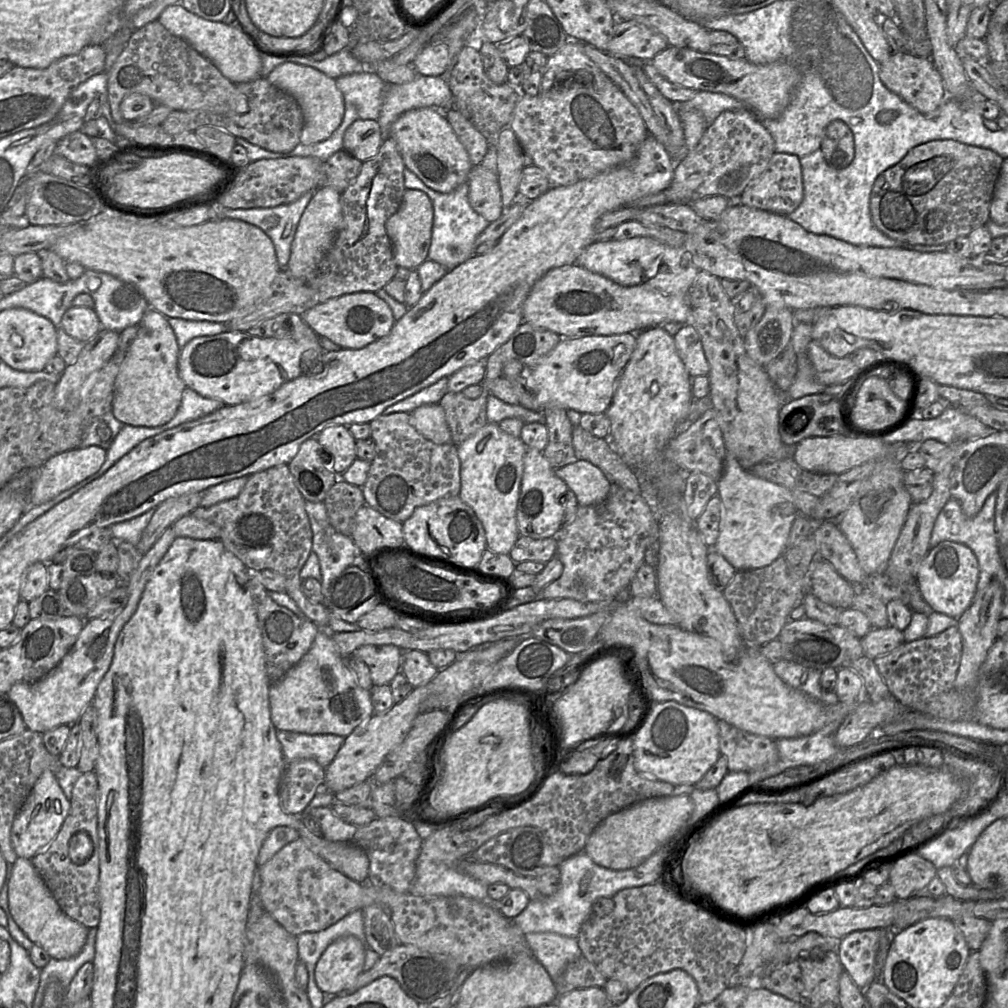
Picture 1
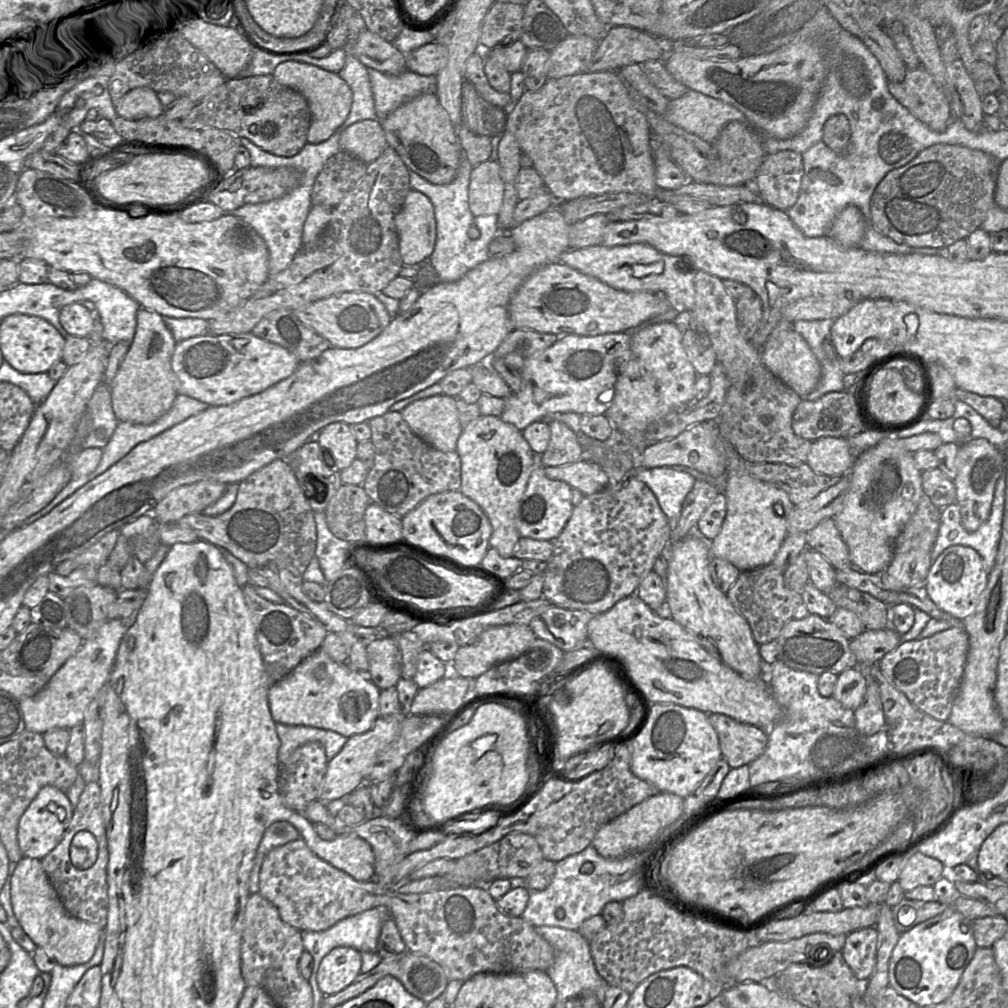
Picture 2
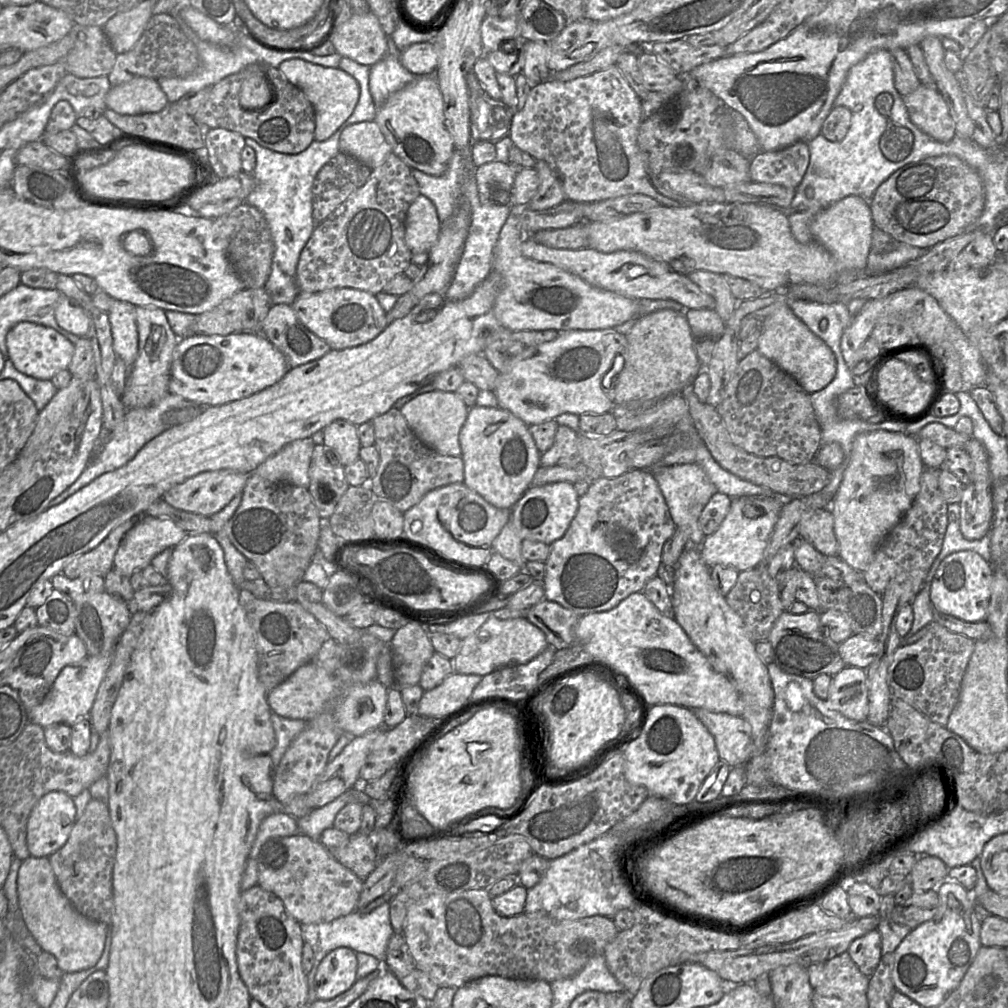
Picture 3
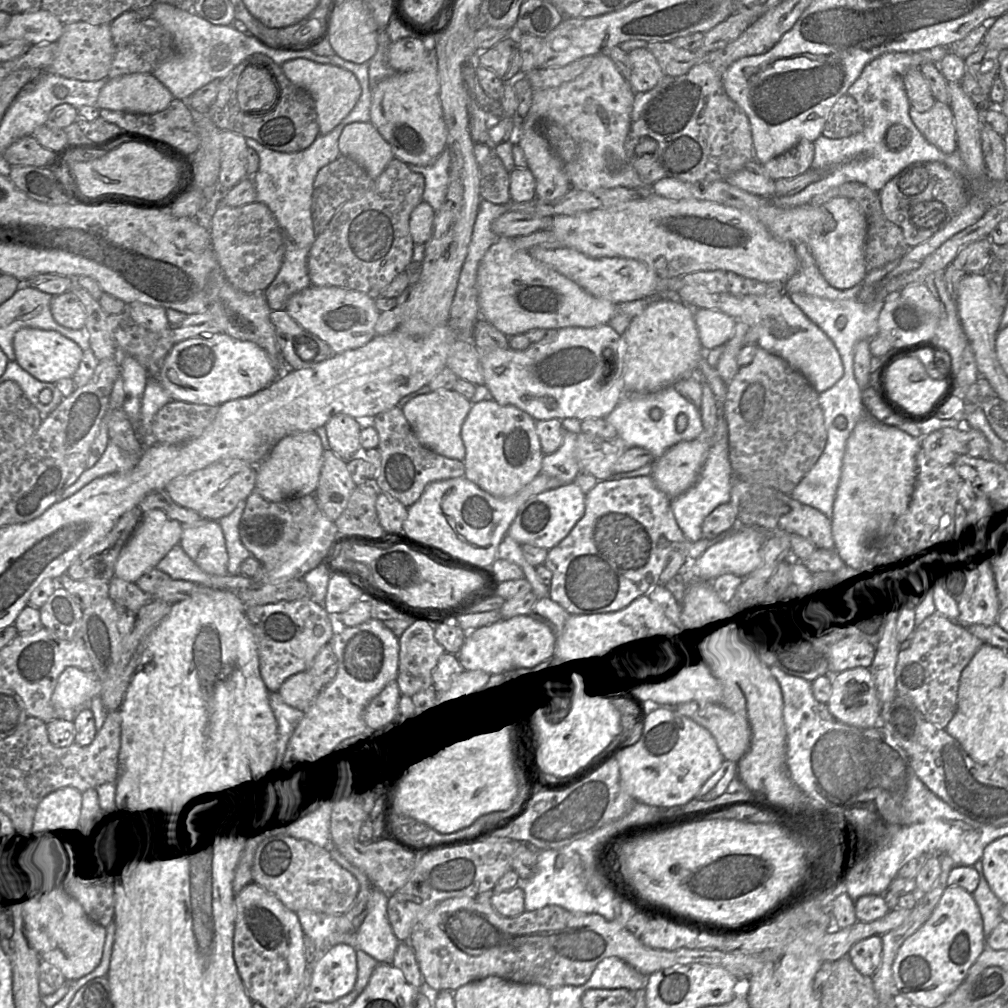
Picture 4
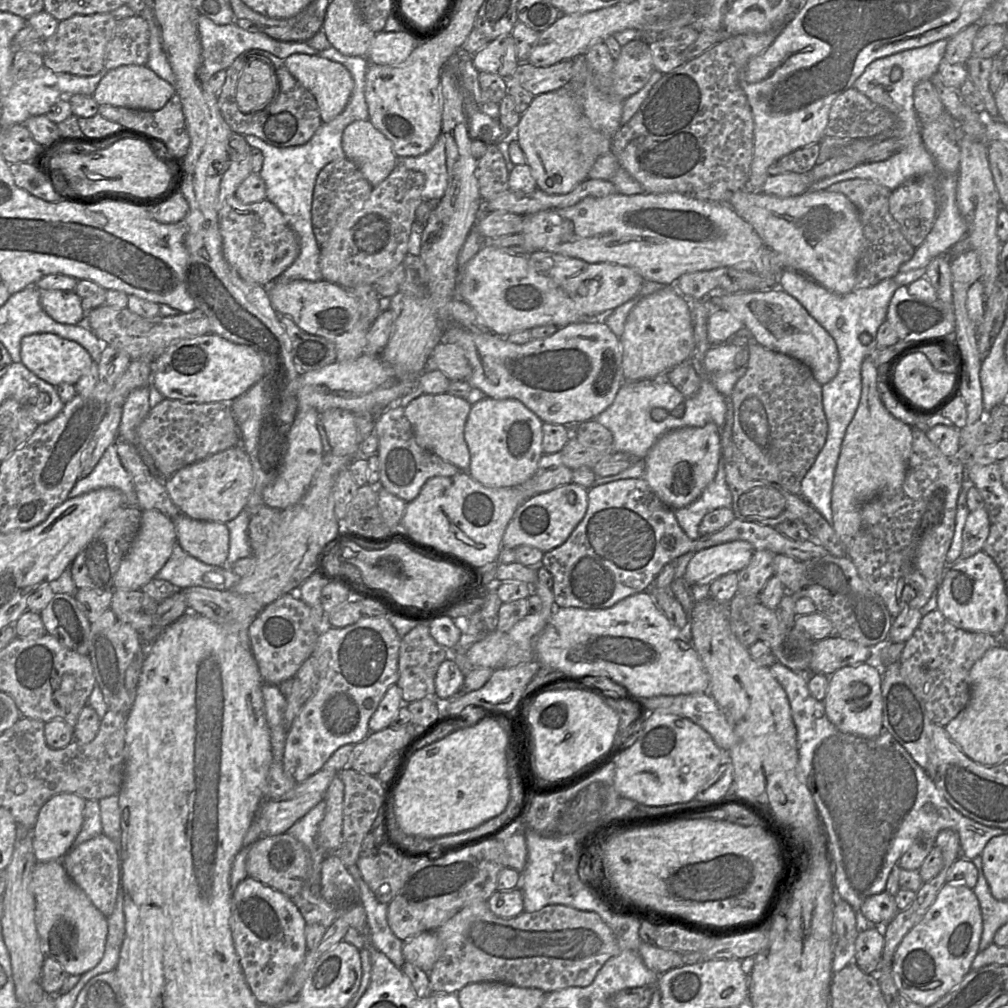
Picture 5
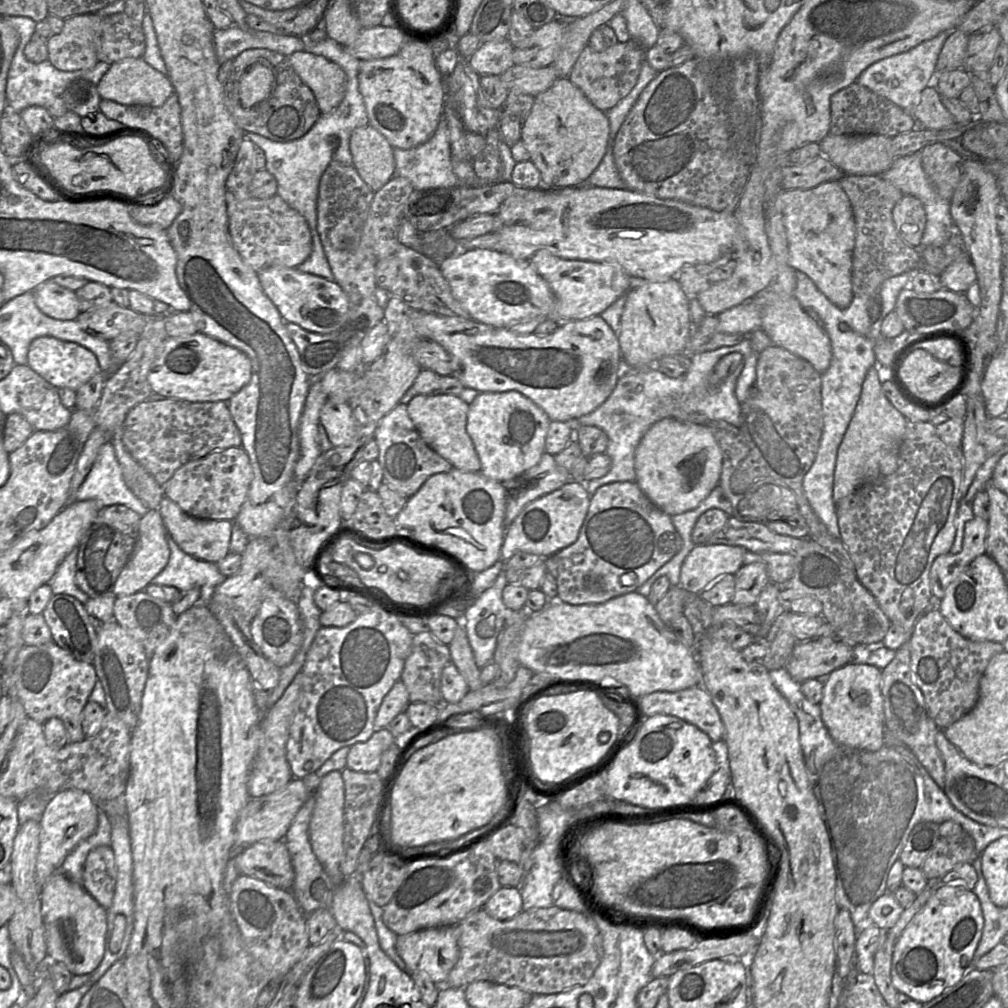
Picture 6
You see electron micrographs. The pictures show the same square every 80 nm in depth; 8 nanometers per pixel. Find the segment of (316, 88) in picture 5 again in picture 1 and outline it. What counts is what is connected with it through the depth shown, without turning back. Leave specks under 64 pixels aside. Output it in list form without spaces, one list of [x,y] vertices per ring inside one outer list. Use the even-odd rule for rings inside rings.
[[[293,62],[278,65],[267,79],[274,86],[291,94],[299,103],[304,116],[304,126],[300,134],[301,144],[310,145],[327,140],[341,125],[345,102],[335,79],[315,68]]]

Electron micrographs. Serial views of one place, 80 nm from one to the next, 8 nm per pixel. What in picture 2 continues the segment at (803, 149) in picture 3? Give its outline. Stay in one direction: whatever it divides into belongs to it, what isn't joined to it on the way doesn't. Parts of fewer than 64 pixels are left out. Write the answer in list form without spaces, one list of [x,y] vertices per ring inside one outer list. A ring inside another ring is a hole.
[[[783,150],[766,155],[754,178],[746,185],[759,195],[762,203],[787,211],[798,200],[803,175],[802,154],[791,150]]]

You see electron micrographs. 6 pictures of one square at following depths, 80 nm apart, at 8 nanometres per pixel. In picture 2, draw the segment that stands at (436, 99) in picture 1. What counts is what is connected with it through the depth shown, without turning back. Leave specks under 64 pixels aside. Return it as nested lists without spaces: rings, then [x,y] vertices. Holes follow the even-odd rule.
[[[369,68],[368,74],[379,121],[408,100],[423,93],[436,94],[436,76],[423,76],[410,70],[394,76],[373,68]]]

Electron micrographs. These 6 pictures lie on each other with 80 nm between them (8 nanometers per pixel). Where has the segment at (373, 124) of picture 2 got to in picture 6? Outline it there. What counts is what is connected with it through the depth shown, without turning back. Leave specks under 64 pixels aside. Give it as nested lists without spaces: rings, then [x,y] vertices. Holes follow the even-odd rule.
[[[370,124],[353,130],[349,147],[354,167],[374,192],[395,175],[394,148]]]

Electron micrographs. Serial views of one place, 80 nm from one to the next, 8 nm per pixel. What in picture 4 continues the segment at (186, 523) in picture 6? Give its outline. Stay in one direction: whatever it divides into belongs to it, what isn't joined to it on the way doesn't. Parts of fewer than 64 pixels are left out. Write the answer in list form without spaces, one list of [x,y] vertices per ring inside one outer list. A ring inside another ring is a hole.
[[[202,519],[196,525],[183,527],[179,545],[203,571],[214,575],[228,573],[226,543],[218,521]]]

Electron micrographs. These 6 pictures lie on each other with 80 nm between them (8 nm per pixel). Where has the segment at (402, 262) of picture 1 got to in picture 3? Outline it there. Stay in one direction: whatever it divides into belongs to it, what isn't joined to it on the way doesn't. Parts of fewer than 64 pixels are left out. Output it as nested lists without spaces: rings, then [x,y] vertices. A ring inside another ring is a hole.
[[[420,194],[409,206],[405,218],[405,243],[412,254],[428,253],[441,228],[435,205]]]

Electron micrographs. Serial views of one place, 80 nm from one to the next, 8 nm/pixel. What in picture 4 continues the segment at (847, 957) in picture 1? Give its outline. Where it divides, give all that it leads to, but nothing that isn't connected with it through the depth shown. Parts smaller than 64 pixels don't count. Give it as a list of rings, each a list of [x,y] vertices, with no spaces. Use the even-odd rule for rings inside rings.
[[[872,935],[855,943],[848,956],[862,975],[872,977],[880,965],[882,950],[882,937]]]

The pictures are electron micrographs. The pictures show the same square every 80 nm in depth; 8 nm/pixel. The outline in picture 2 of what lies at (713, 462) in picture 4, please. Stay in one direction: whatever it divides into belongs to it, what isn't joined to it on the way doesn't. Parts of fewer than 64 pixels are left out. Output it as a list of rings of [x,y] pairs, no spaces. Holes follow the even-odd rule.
[[[672,467],[635,468],[636,477],[655,494],[673,530],[679,520],[683,503],[696,478]]]

